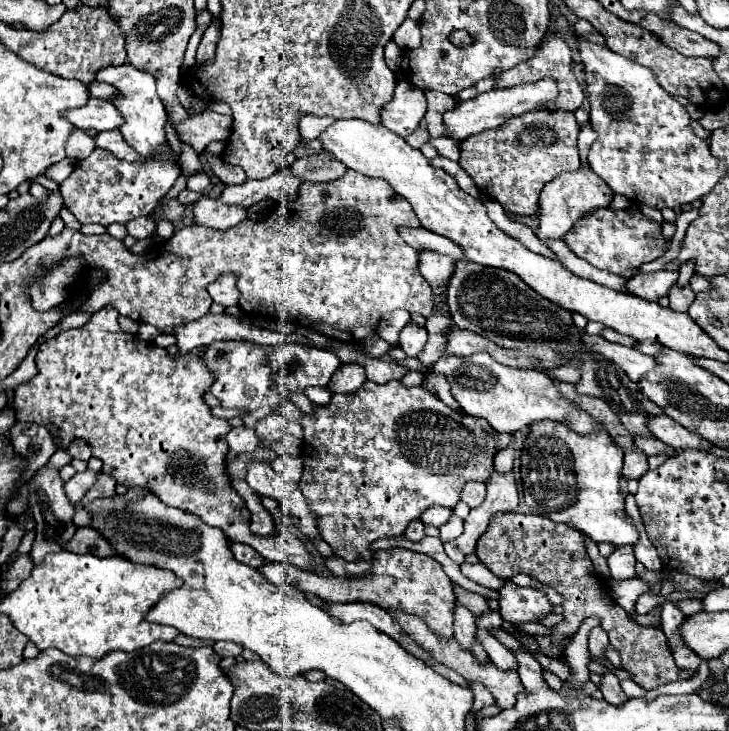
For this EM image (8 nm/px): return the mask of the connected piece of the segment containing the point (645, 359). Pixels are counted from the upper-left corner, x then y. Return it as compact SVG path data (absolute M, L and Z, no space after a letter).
M585 334L583 340L585 340L587 350L599 352L607 360L619 364L619 368L625 370L625 374L633 382L641 382L641 378L645 378L647 372L651 372L653 368L657 368L655 356L639 354L639 350L635 350L635 348L627 348L627 346L621 346L621 344L607 342L603 336L589 336L589 334Z

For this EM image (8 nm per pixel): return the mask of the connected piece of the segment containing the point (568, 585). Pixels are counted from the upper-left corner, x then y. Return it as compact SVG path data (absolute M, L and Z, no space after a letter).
M501 512L491 518L487 532L477 542L475 554L497 578L527 574L527 576L539 580L541 584L555 588L565 598L563 600L563 622L555 624L551 628L549 636L533 636L539 644L539 650L545 656L559 658L563 652L561 644L565 642L565 638L571 638L579 630L579 626L585 618L597 616L601 628L609 634L611 646L621 656L623 670L627 670L641 688L655 690L657 686L667 684L667 682L693 678L693 672L679 670L675 666L661 628L639 626L609 596L607 586L603 584L603 580L599 580L597 572L593 570L593 564L585 552L583 542L585 542L585 536L573 526L555 524L549 518L541 518L535 514Z

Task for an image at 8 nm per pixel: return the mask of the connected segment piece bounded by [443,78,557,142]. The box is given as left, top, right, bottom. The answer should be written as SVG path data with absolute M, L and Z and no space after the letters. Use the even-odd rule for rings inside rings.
M551 78L539 80L537 84L525 84L525 86L513 86L513 88L505 88L505 90L491 90L485 94L479 94L473 100L467 102L459 102L455 110L449 110L443 114L443 124L447 130L447 138L455 140L455 142L463 142L465 138L469 138L471 134L479 134L483 130L489 128L497 128L501 126L507 118L515 116L515 114L525 114L535 110L537 106L549 102L549 98L553 100L557 96L557 84Z

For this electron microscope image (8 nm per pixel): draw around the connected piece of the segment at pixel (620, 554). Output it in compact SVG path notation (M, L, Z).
M623 546L623 548L615 548L611 552L611 556L607 558L609 570L611 570L611 578L615 580L627 580L635 576L635 556L633 556L633 548Z

